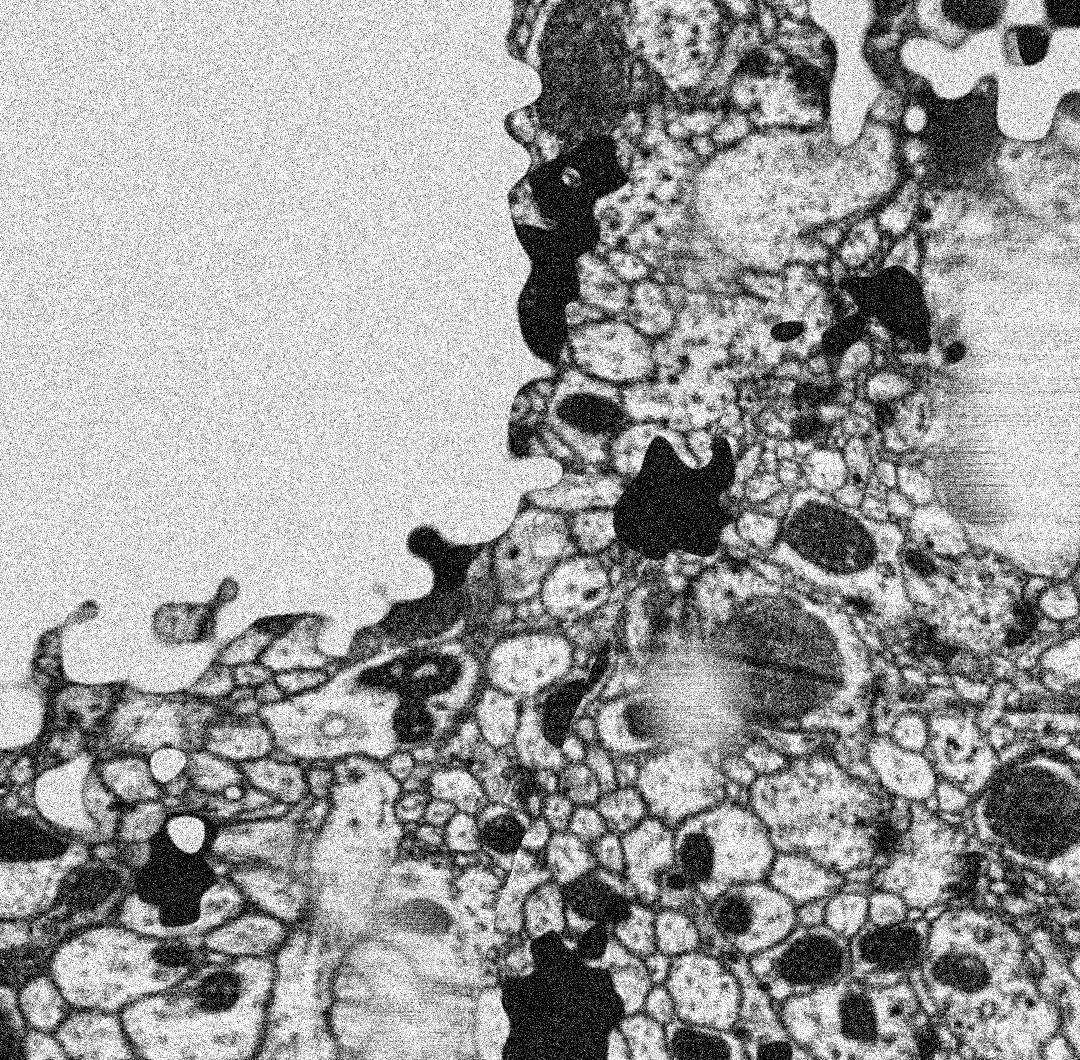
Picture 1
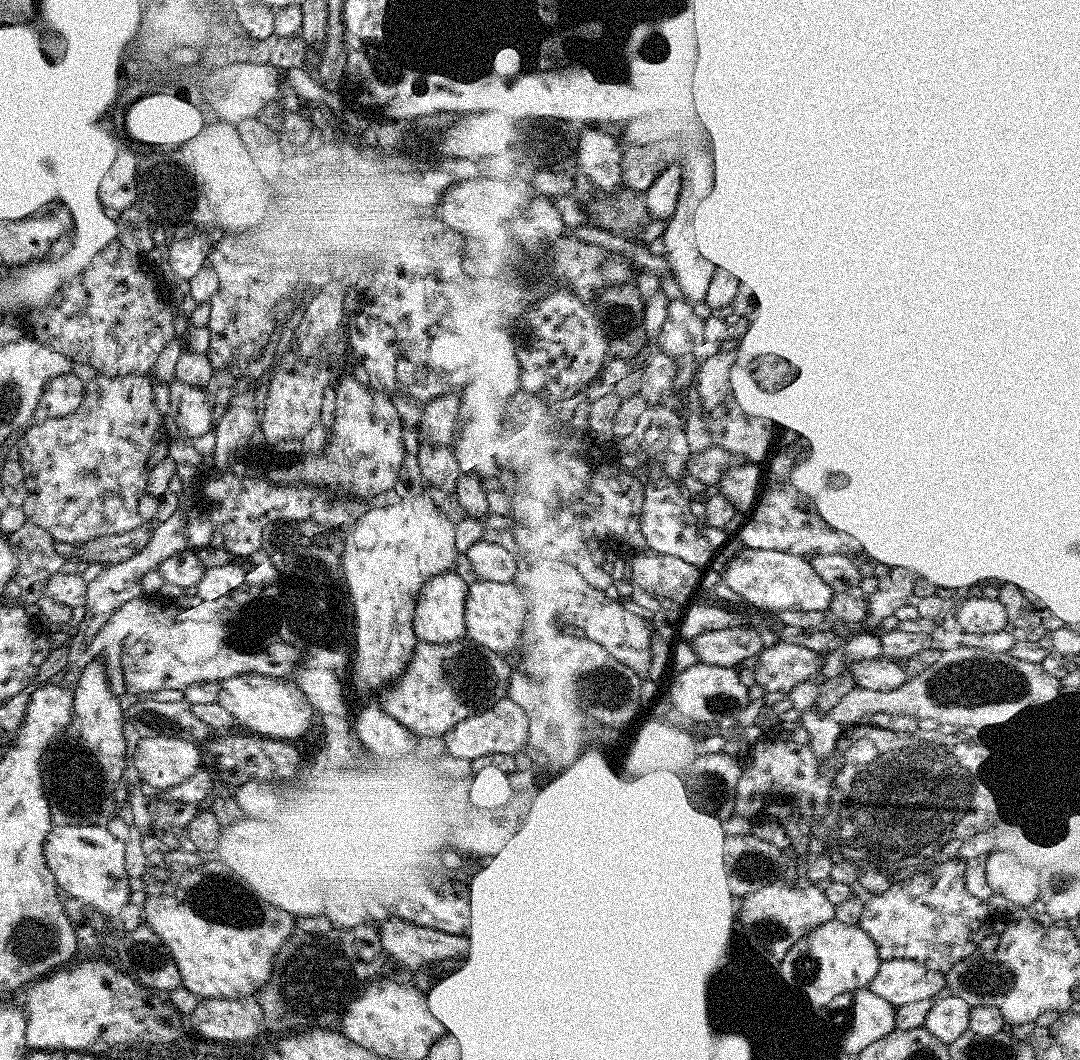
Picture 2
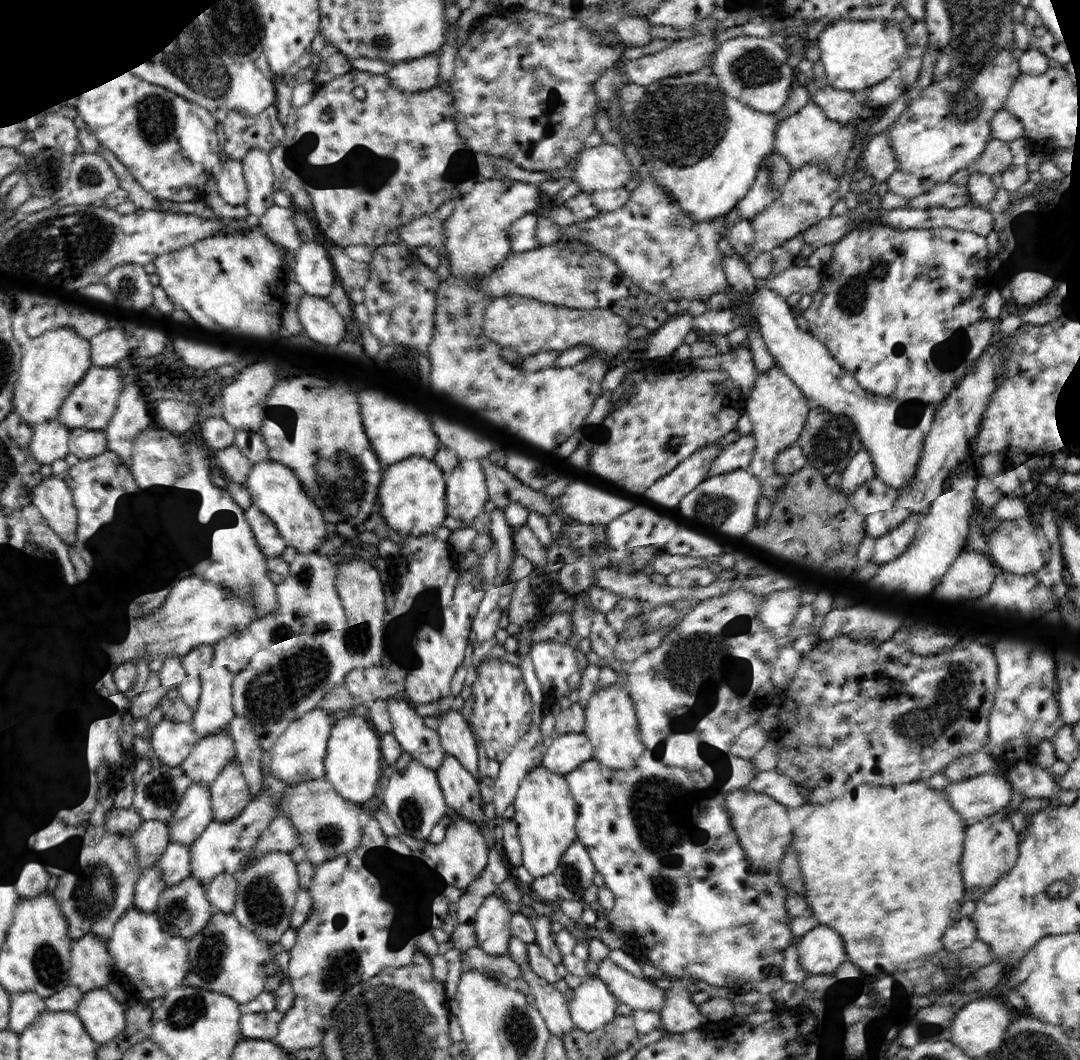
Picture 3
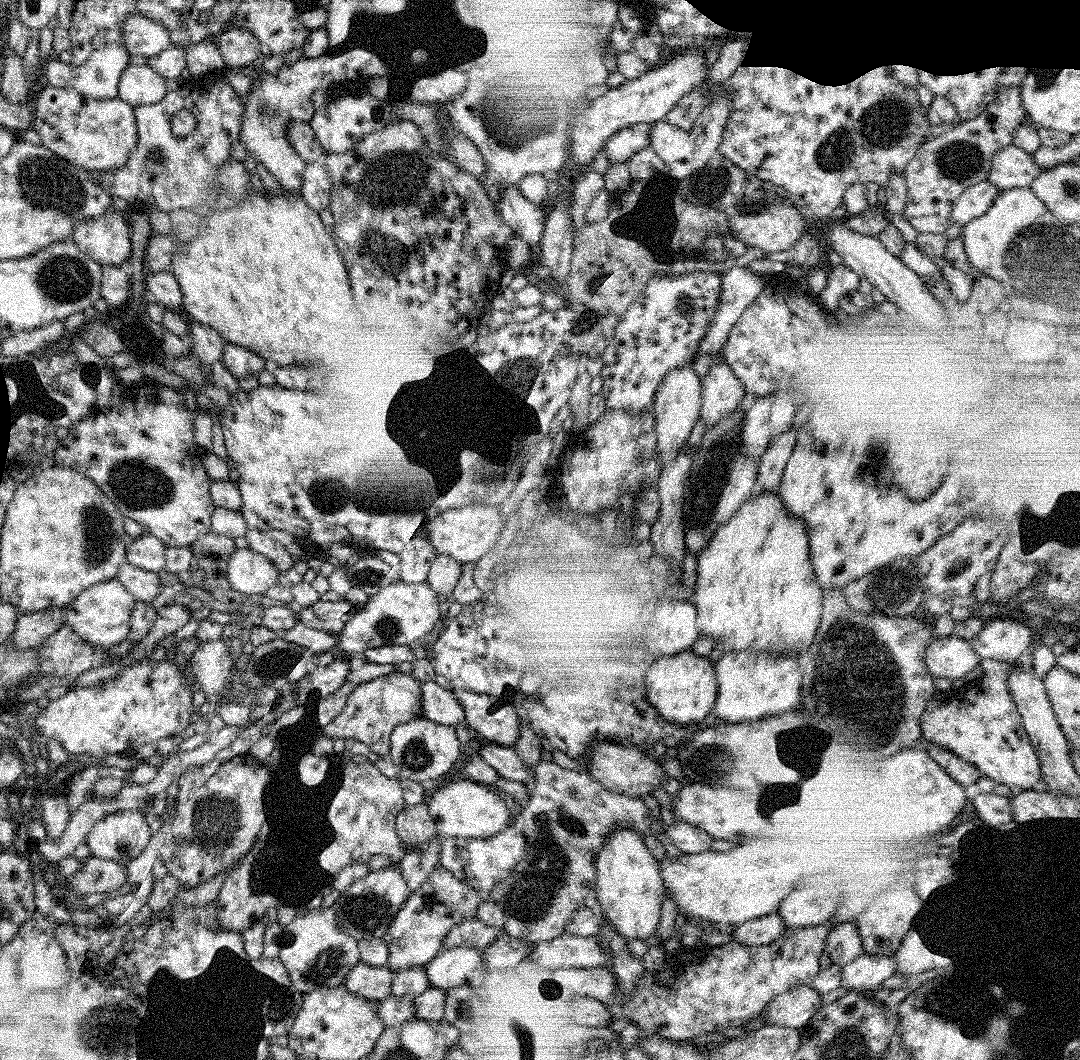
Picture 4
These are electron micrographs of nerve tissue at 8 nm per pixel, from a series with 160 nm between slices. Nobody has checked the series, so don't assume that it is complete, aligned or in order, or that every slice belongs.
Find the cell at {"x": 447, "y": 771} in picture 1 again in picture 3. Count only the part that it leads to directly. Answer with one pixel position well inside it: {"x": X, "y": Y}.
{"x": 215, "y": 712}

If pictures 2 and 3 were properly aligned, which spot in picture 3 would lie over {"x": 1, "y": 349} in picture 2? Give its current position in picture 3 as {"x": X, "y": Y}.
{"x": 432, "y": 19}

